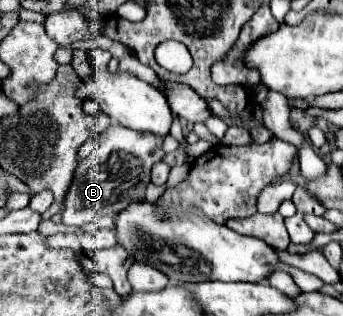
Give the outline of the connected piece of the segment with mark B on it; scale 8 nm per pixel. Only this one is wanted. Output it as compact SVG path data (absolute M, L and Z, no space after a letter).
M110 124L108 132L96 136L96 150L90 158L78 164L74 182L64 200L62 224L82 226L92 222L96 216L116 216L118 210L132 202L144 200L146 184L150 182L150 168L164 158L162 136L152 136L148 132L136 132L120 124Z

